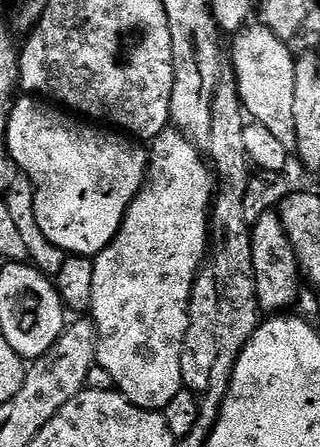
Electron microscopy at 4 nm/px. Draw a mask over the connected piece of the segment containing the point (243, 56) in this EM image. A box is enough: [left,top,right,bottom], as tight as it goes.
[230,24,296,151]

